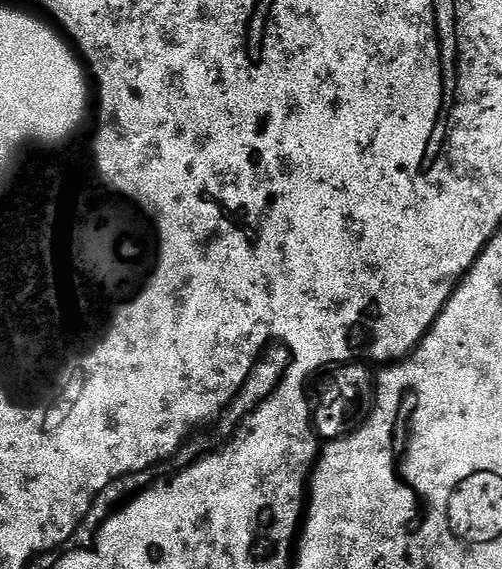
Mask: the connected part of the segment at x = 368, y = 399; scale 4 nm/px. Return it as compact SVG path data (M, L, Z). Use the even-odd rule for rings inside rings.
M365 362L340 363L323 370L309 384L310 423L319 440L343 439L366 420L374 406L375 376ZM315 382L315 383L314 383Z

